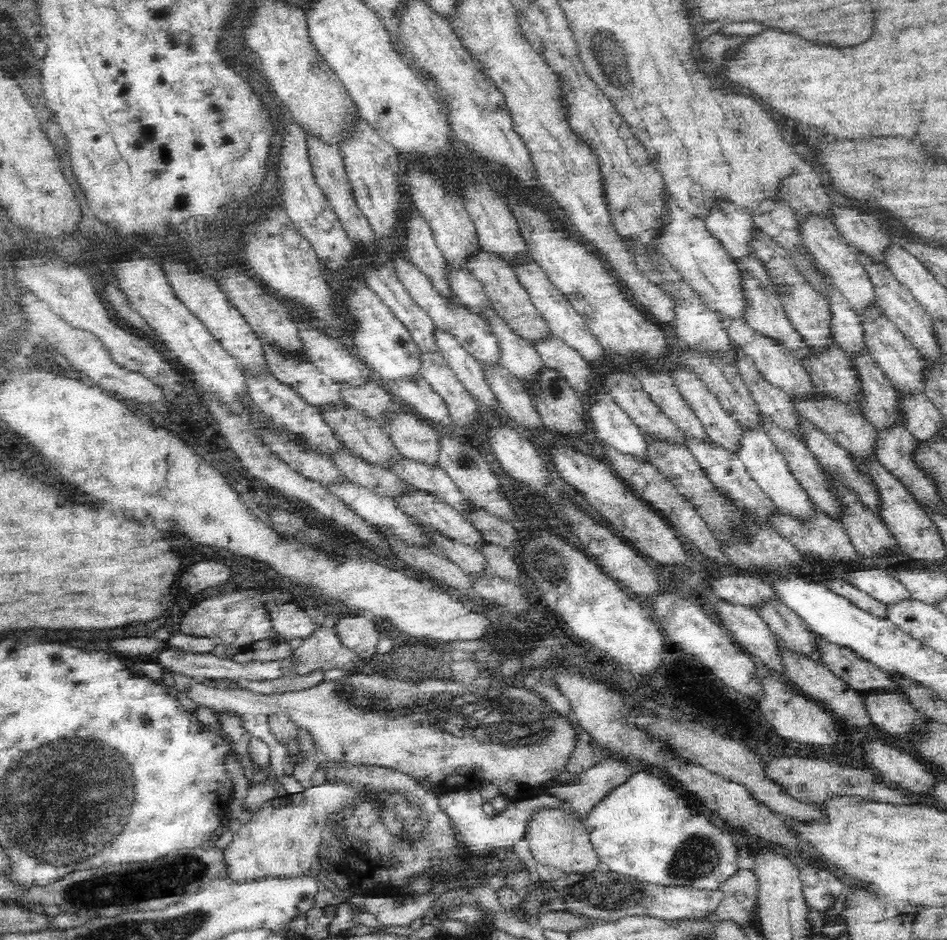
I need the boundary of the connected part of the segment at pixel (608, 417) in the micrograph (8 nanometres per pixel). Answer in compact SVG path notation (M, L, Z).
M608 393L592 396L592 402L587 407L600 444L634 461L653 465L648 452L650 450L648 438L612 401Z

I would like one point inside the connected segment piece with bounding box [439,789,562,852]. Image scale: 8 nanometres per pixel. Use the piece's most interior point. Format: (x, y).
(481, 833)

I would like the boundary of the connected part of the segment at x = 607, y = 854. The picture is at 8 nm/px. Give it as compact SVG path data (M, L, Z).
M655 772L630 775L584 822L600 866L629 876L648 890L682 886L719 889L739 870L739 851L731 833L710 823L706 814L697 813L691 805L682 791Z

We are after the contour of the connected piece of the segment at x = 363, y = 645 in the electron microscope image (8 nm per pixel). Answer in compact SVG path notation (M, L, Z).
M363 612L363 615L347 617L337 616L333 624L340 646L348 648L358 658L374 656L374 648L383 634L376 629L370 613Z

